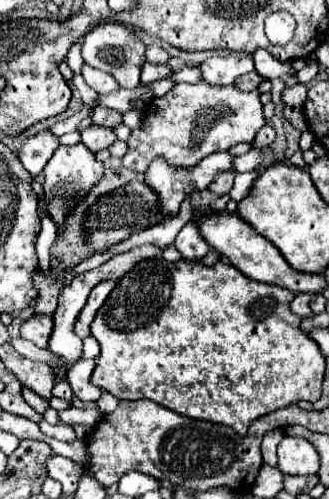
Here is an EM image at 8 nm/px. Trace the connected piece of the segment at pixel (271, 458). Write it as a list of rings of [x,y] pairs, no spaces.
[[[275,429],[275,431],[269,431],[269,433],[265,435],[265,439],[263,439],[263,445],[261,445],[263,461],[265,461],[267,465],[271,465],[271,467],[277,467],[277,445],[279,445],[279,441],[281,441],[283,437],[285,437],[285,435],[283,435],[279,429]]]

